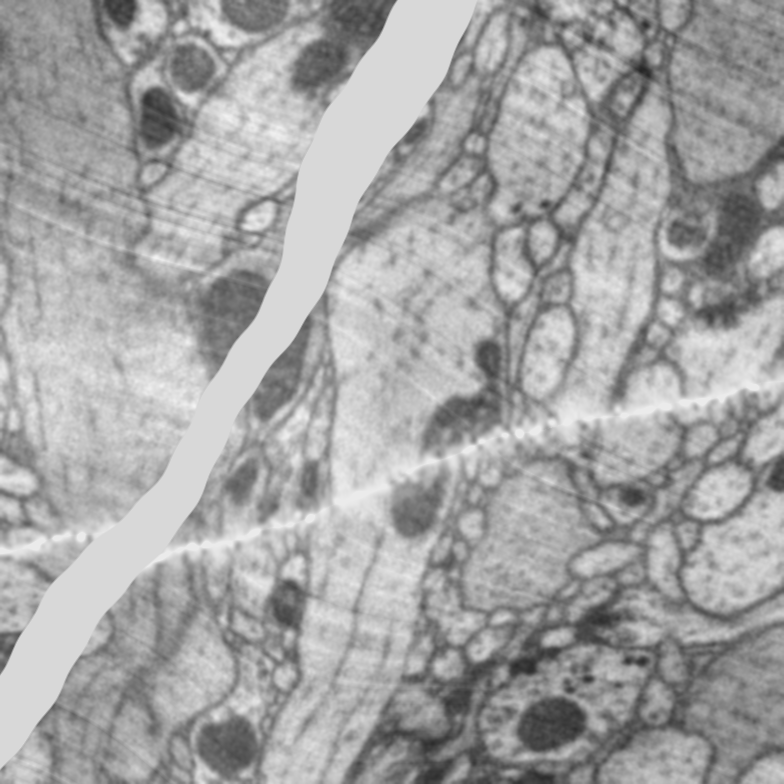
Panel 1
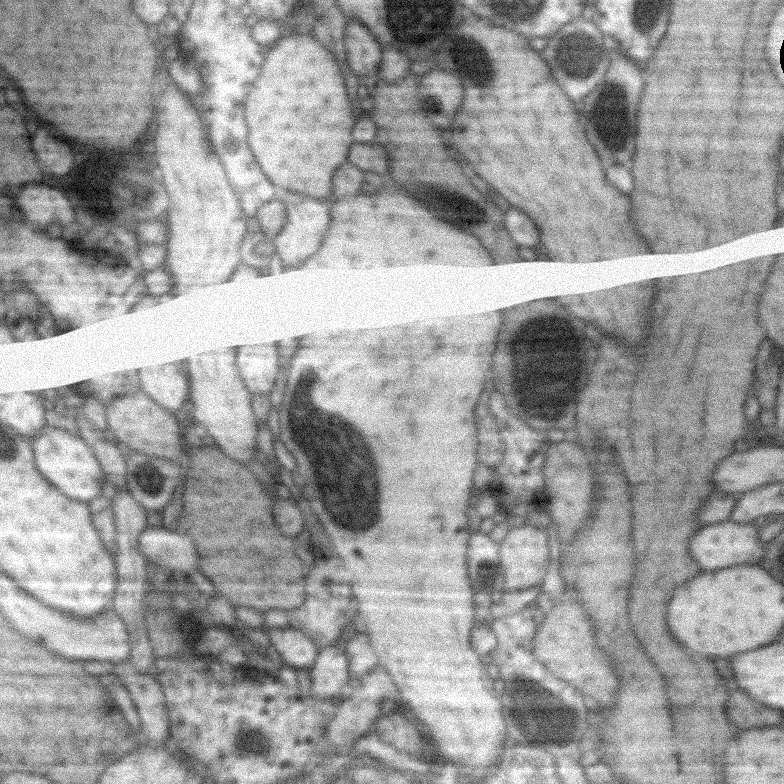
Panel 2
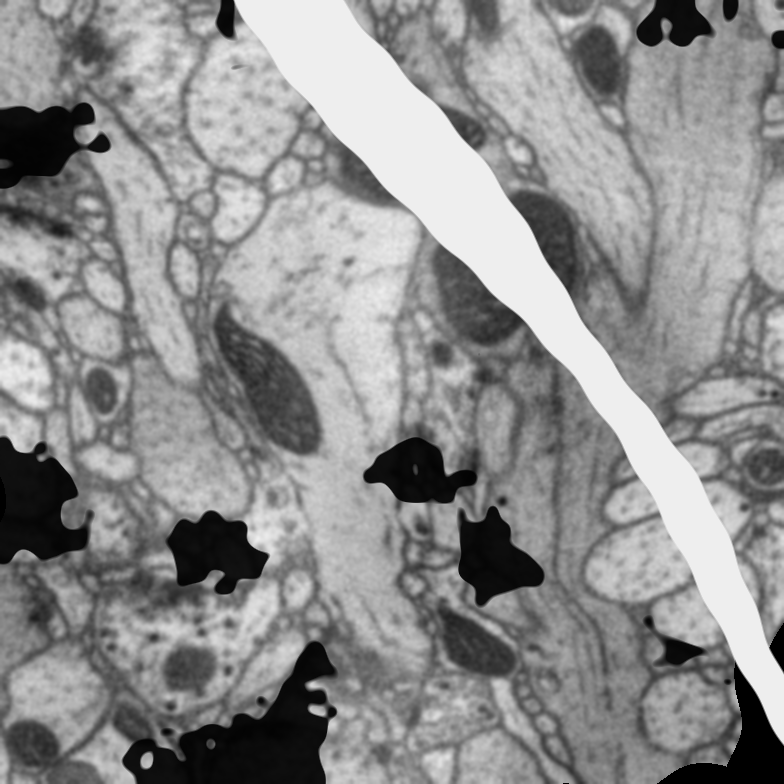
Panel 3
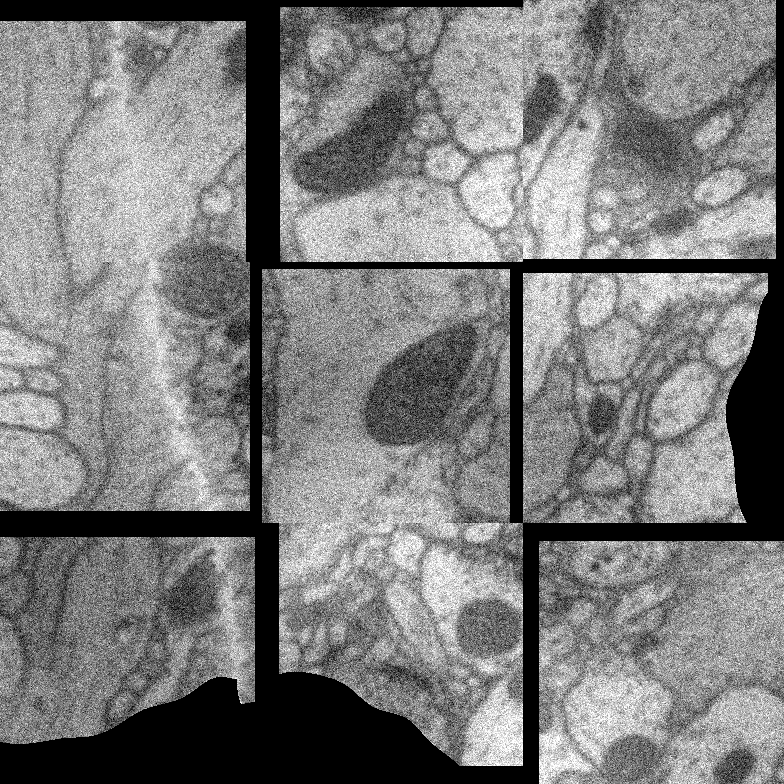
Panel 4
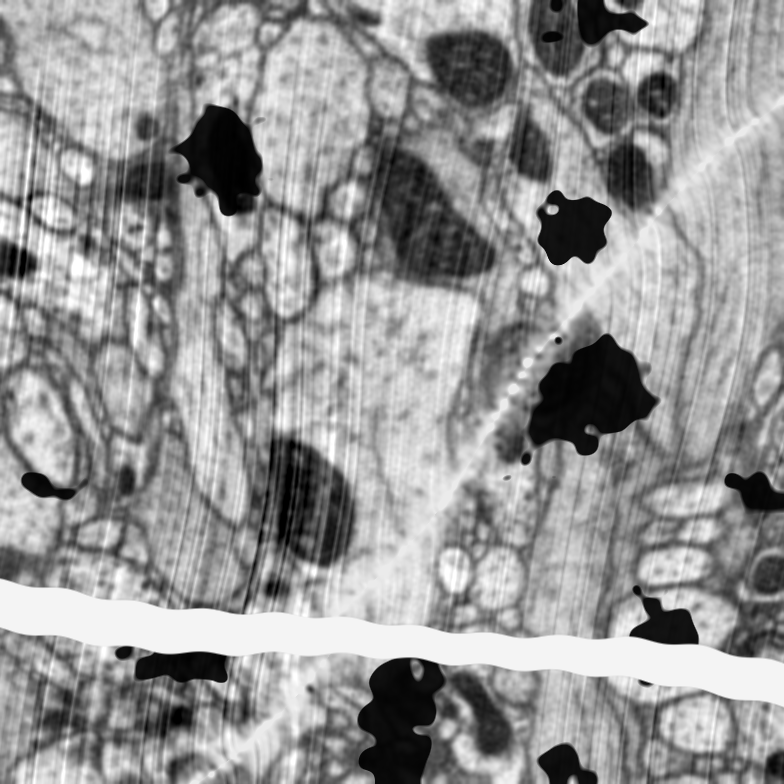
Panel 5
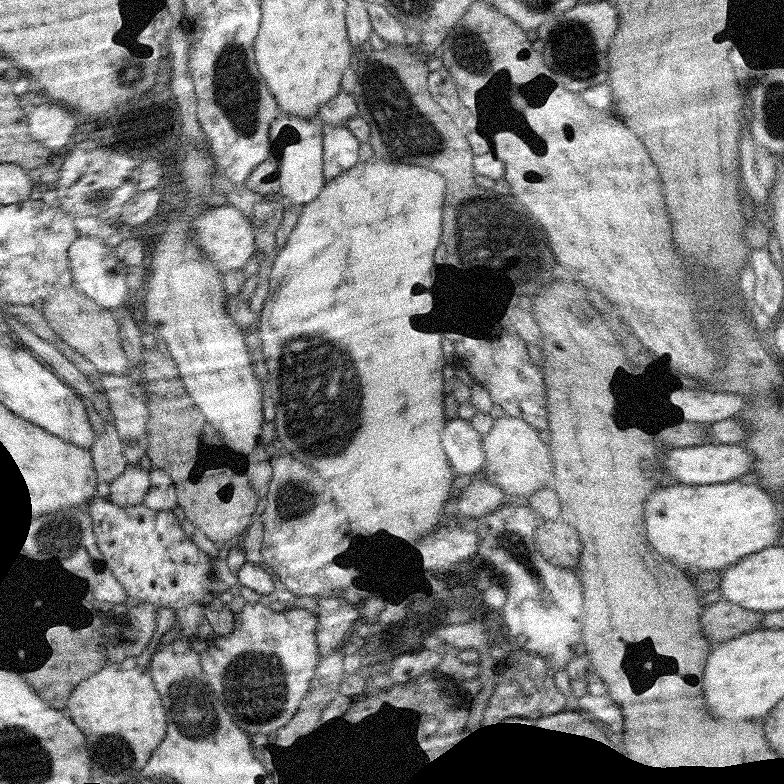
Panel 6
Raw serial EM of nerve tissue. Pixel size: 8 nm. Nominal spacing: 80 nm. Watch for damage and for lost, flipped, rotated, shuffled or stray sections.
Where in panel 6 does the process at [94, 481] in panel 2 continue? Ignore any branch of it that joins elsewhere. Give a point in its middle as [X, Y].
[20, 382]

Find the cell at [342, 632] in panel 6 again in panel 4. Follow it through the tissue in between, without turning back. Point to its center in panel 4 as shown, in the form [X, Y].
[406, 549]

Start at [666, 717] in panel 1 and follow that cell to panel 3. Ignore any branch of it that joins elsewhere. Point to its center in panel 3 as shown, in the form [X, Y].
[78, 606]

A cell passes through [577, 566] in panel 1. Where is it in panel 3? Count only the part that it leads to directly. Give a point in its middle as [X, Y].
[113, 465]

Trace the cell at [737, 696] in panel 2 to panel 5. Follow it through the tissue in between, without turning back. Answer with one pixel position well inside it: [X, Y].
[658, 761]

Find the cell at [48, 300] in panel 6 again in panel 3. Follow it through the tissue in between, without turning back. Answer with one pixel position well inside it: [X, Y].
[92, 330]

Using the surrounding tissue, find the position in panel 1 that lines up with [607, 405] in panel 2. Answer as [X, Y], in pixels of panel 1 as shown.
[176, 390]

